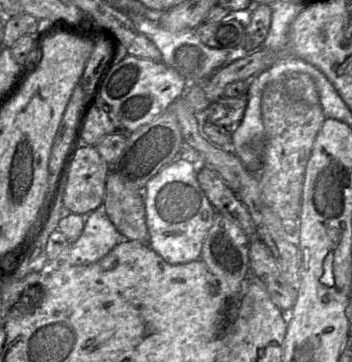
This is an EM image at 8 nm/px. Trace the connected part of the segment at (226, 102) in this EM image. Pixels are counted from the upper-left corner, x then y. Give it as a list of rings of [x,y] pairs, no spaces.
[[[247,93],[239,97],[222,96],[210,104],[205,114],[201,114],[202,124],[209,121],[215,125],[234,128],[242,120],[247,102]]]

